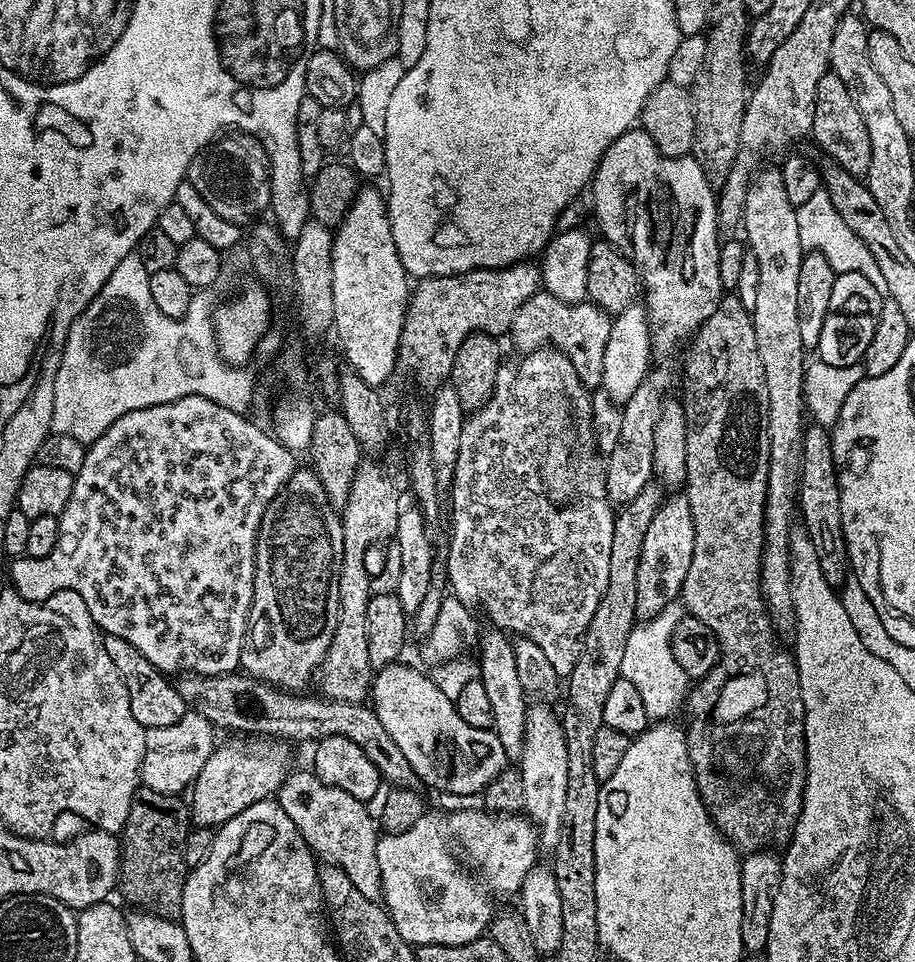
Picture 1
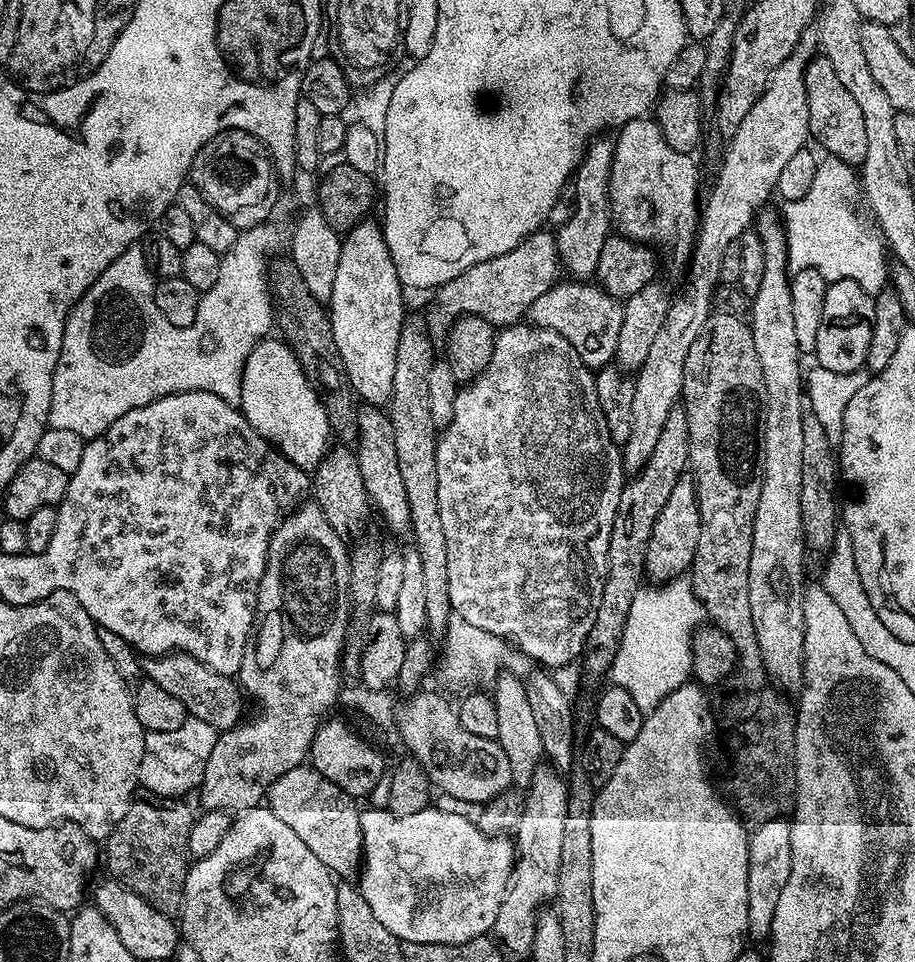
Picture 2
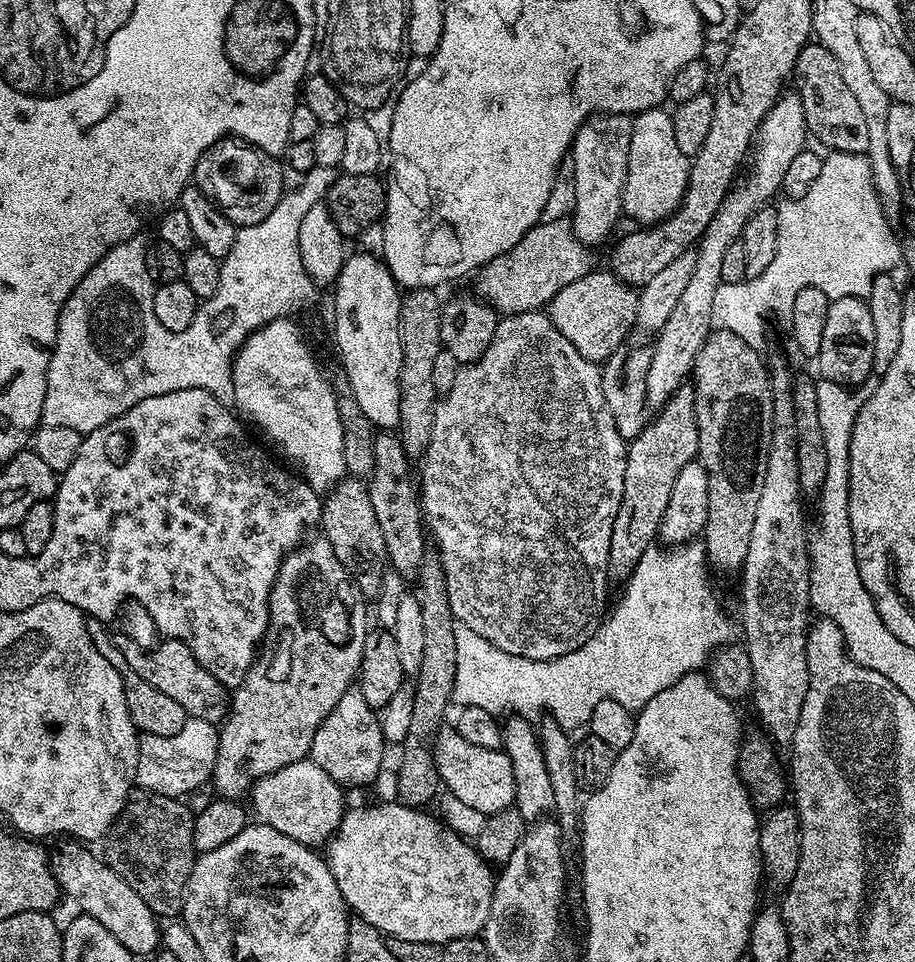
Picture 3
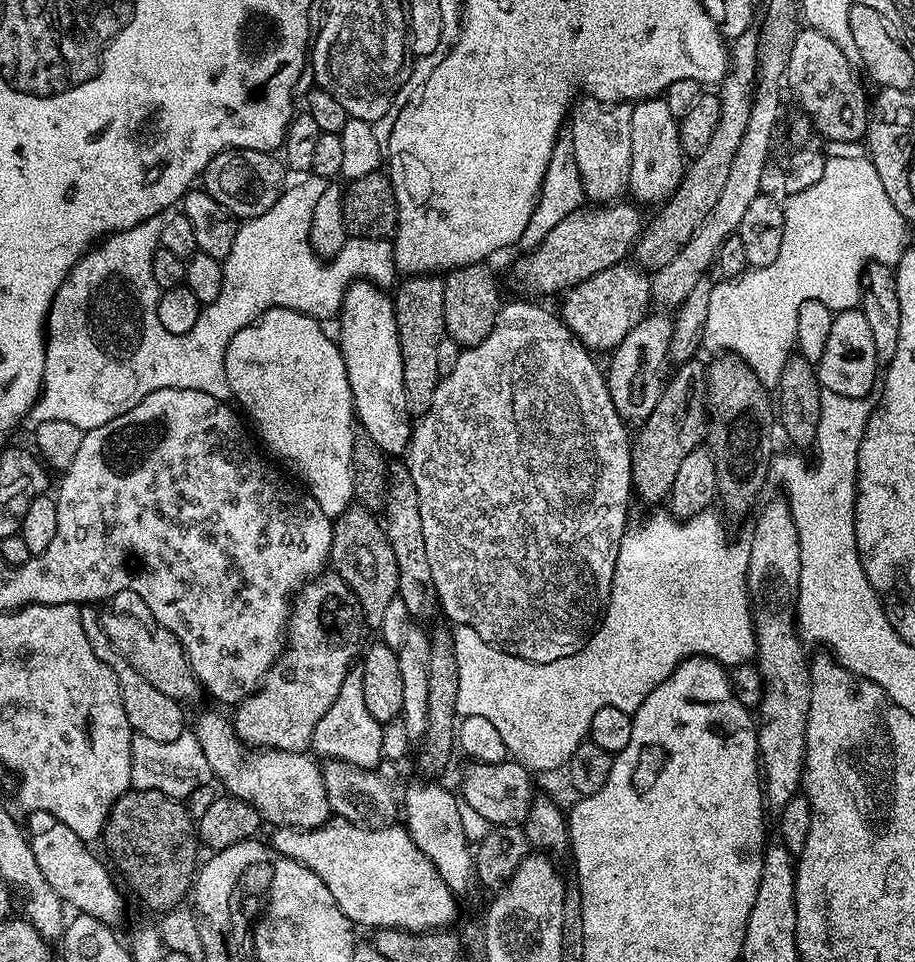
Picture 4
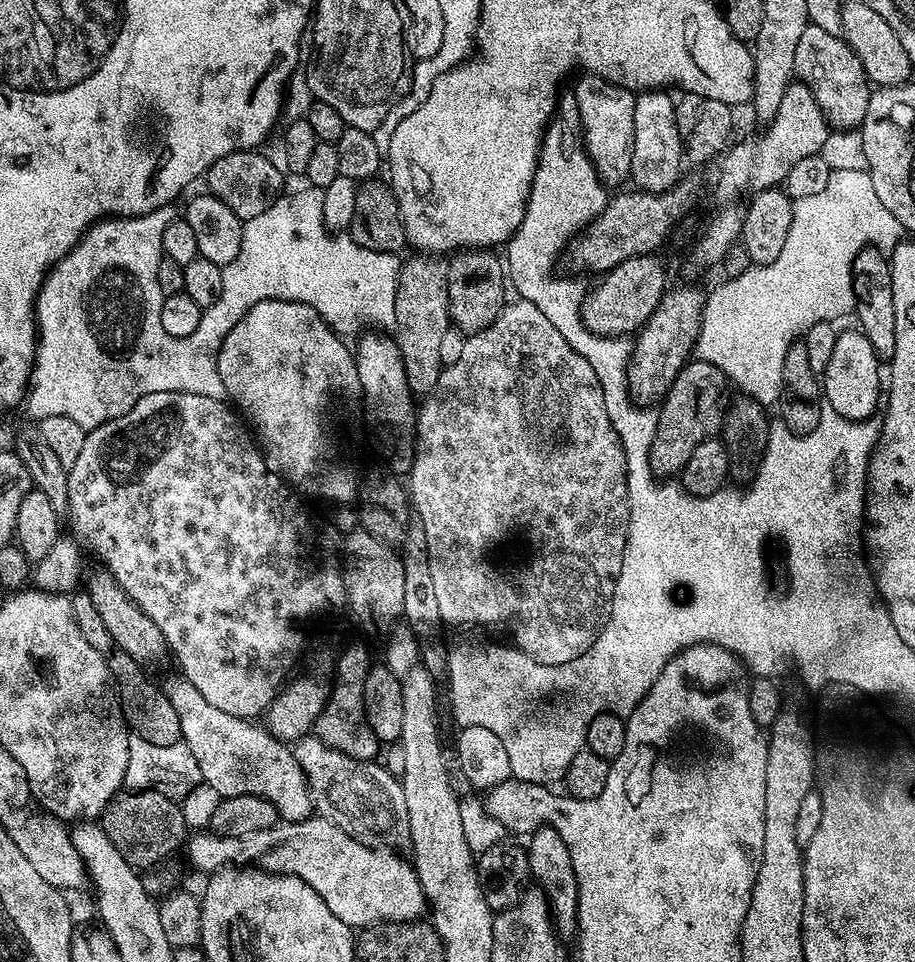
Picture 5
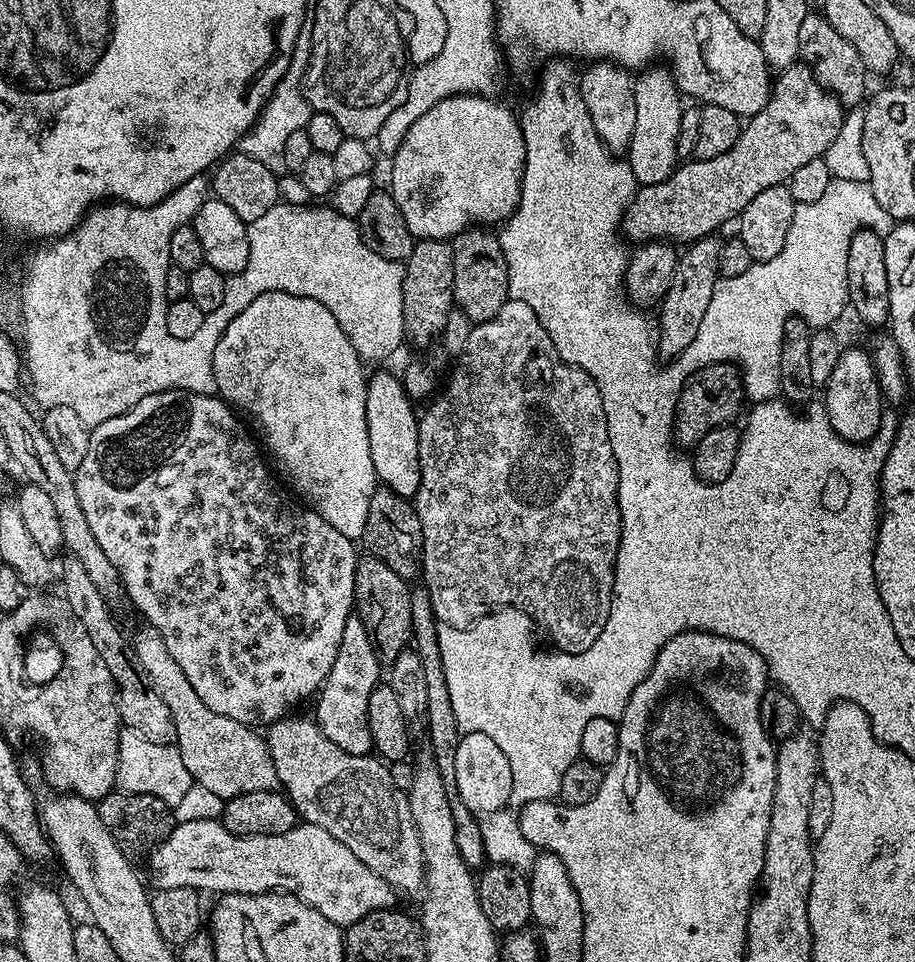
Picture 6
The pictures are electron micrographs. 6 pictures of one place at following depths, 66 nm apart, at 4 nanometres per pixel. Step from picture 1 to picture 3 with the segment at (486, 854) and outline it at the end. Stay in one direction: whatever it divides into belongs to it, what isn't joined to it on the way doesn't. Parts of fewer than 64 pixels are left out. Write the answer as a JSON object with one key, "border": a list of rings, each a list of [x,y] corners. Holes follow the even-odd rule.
{"border":[[[372,802],[369,808],[349,807],[336,827],[336,835],[326,845],[328,869],[334,874],[334,882],[338,882],[338,890],[349,909],[385,937],[423,944],[467,940],[483,933],[486,918],[490,918],[497,877],[492,874],[493,865],[465,837],[440,829],[426,813],[399,802]]]}

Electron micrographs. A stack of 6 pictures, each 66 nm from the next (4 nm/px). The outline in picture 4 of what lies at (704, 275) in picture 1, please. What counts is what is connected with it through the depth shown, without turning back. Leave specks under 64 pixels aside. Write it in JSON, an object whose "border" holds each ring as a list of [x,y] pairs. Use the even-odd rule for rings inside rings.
{"border":[[[663,98],[642,100],[633,107],[630,131],[634,141],[628,183],[631,199],[641,205],[659,205],[676,191],[684,177],[686,157],[680,145],[678,117],[670,114],[670,106]]]}

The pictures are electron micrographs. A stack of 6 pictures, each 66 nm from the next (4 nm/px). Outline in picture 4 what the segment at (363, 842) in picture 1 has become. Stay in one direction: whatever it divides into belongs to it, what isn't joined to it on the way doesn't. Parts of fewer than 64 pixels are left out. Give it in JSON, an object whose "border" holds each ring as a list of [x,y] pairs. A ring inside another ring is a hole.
{"border":[[[216,712],[202,713],[196,720],[194,731],[210,762],[213,777],[224,783],[223,791],[250,802],[267,823],[269,820],[276,828],[307,830],[321,828],[330,819],[332,807],[326,798],[324,773],[311,755],[275,750],[255,752],[236,737],[233,721]]]}

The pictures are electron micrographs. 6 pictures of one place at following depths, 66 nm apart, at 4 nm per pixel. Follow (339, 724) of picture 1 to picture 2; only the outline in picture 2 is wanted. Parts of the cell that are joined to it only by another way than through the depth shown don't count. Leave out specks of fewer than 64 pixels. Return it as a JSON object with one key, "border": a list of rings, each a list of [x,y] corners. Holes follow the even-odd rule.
{"border":[[[168,652],[164,656],[144,656],[142,663],[145,674],[156,685],[162,686],[162,690],[178,698],[178,702],[186,706],[191,719],[206,722],[217,730],[234,728],[245,719],[244,700],[246,701],[246,696],[233,677],[223,676],[218,670],[198,662],[198,658],[185,652]]]}

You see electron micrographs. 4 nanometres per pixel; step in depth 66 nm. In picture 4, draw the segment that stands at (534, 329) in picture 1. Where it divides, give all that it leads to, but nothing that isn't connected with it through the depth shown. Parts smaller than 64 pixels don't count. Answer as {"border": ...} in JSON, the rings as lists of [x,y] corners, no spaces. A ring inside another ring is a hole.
{"border":[[[628,262],[615,264],[602,270],[602,274],[594,274],[594,278],[586,278],[586,282],[578,282],[563,293],[562,300],[564,325],[577,341],[593,353],[607,353],[615,350],[622,338],[626,338],[626,334],[630,334],[630,330],[649,315],[648,304],[653,303],[652,281],[649,273],[639,266]]]}

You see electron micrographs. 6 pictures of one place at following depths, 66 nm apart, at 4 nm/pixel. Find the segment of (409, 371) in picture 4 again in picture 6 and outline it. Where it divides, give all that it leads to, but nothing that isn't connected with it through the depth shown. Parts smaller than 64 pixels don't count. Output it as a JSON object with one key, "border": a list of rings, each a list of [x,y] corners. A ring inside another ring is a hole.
{"border":[[[416,240],[412,245],[412,253],[408,260],[403,261],[404,265],[404,281],[402,282],[402,306],[404,307],[404,330],[409,341],[413,340],[416,344],[428,344],[434,338],[439,337],[446,325],[446,318],[449,311],[454,308],[452,299],[452,287],[454,286],[454,254],[452,253],[452,245],[447,240]]]}

